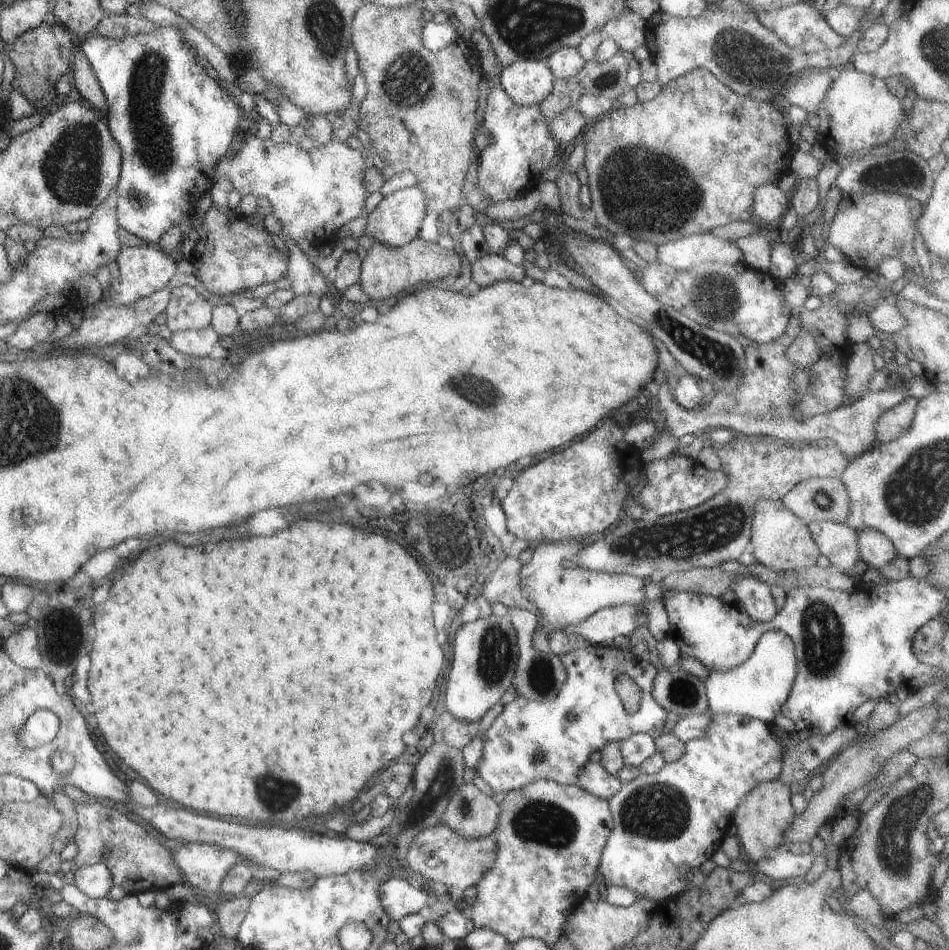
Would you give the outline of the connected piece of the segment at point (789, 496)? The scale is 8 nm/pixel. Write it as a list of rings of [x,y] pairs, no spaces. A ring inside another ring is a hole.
[[[809,477],[791,487],[779,502],[804,523],[842,523],[849,514],[849,500],[838,477]]]

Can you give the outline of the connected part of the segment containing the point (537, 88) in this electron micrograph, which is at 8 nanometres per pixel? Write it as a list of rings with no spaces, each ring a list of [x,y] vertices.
[[[516,60],[498,74],[500,87],[519,106],[539,104],[551,92],[554,79],[542,60]]]

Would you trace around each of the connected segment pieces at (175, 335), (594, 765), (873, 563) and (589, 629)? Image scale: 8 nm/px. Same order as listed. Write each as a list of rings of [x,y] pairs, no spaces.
[[[211,327],[203,329],[185,329],[177,332],[170,332],[167,338],[167,344],[183,354],[188,354],[192,361],[198,357],[205,357],[209,354],[211,348],[219,340]]]
[[[587,761],[578,772],[575,785],[597,798],[607,800],[621,788],[622,782],[611,776],[599,762]]]
[[[871,529],[859,530],[856,533],[859,558],[867,566],[878,569],[891,558],[895,558],[895,549],[884,534]]]
[[[617,604],[599,608],[579,624],[567,626],[562,631],[565,634],[575,634],[591,645],[612,646],[613,638],[627,636],[639,627],[635,618],[641,609],[641,604]]]

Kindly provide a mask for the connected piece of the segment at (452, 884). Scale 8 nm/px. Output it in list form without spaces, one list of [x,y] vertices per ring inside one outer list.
[[[445,824],[428,826],[411,840],[405,854],[407,868],[421,878],[425,878],[431,886],[447,888],[449,891],[460,893],[479,882],[483,872],[487,872],[495,862],[495,840],[491,835],[483,838],[465,838],[451,830]]]

